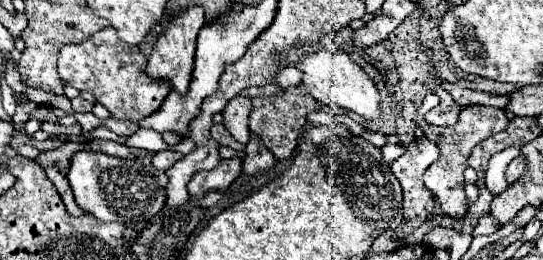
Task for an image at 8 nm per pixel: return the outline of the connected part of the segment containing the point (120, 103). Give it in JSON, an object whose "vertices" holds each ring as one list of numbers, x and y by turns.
{"vertices":[[112,27,92,35,80,45,66,45,58,53,58,73,60,77,76,87,78,91,88,91,102,103,114,119,138,123,144,117,158,111,166,95,170,93,168,83,154,81,146,75,146,59,138,47,122,43]]}

